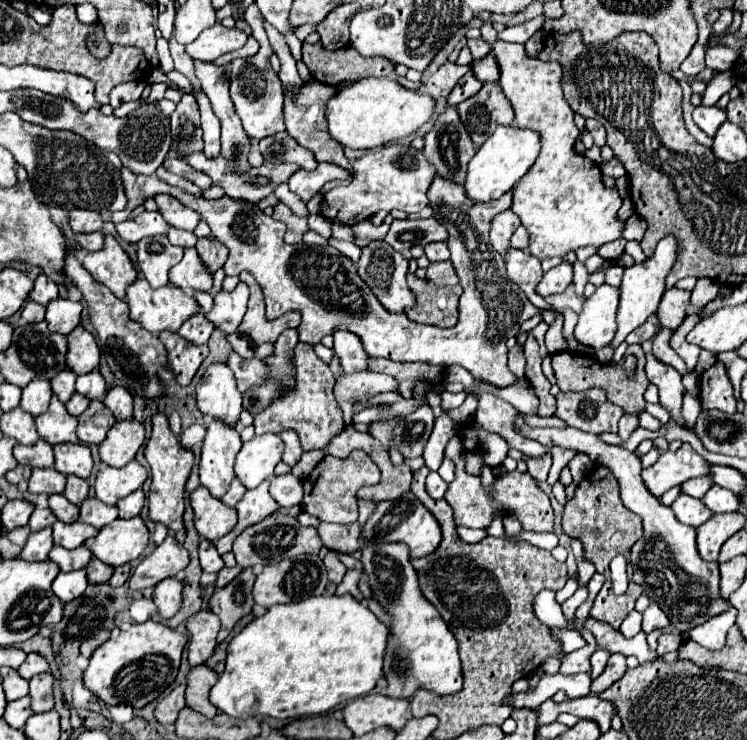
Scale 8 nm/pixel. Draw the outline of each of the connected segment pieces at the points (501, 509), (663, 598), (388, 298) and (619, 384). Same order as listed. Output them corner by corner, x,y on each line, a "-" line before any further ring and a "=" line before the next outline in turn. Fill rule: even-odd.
453,437
445,449
445,457
453,459
455,463
455,479
449,483
449,489
445,493
445,501
453,507
455,511
455,523
461,527
471,527
471,529
487,529
493,523
495,513
503,515
515,515
525,531
553,531
553,509
549,503
549,497
545,491
541,491
535,483
535,479
529,473
521,471
509,471
499,477
495,477
491,491
487,491
481,485
481,479
477,475
467,473
465,469
465,457
467,451
463,447
461,437
=
523,417
517,419
517,429
523,431
529,439
537,439
545,447
561,445
567,449
575,449
579,453
589,455
593,461
609,467
619,481
621,499
627,509
637,513
643,519
643,537
631,547
631,567
633,567
633,581
639,583
651,601
655,601
671,623
679,631
689,631
715,615
721,615
731,607
727,599
719,593
719,567
717,563
707,563
701,559
695,543
695,527
677,521
673,509
663,505
661,499
649,493
641,479
641,461
633,451
623,447
605,445
597,435
589,435
585,431
577,431
573,427
567,429
533,429
527,427
-
657,531
657,533
653,533
=
371,241
369,245
365,245
361,249
359,277
371,287
371,291
375,293
375,297
379,299
379,303
389,313
405,313
405,309
417,305
417,299
415,299
413,291
409,289
409,285
405,281
407,267
409,267
409,261
401,253
393,251
393,247
389,247
385,241
=
629,345
625,355
635,355
637,361
637,373
635,377
627,377
623,373
623,359
619,363
599,363
589,355
579,355
579,353
571,353
571,351
561,351
551,355
551,363
553,363
553,371
557,377
557,385
561,387
561,391
585,391
585,389
593,389
599,387
605,391
607,399
619,407
623,407
625,413
643,413
645,411
645,399
643,393
649,385
649,379
645,377
646,356
641,349
641,345

